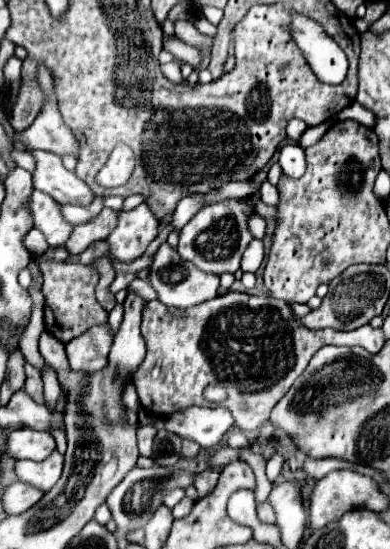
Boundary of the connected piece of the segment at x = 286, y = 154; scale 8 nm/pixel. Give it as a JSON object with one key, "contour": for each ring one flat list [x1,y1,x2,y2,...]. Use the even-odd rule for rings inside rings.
{"contour":[[286,144,280,148,280,158,278,164,282,168,282,172,290,178,298,178,302,176,302,172,306,170,306,160,304,160,304,150,298,144]]}

